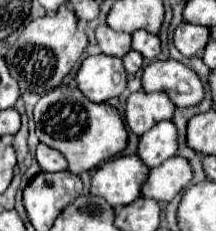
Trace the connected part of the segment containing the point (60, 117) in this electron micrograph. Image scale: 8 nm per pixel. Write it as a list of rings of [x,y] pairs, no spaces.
[[[59,85],[45,93],[35,105],[35,123],[39,141],[61,151],[69,161],[69,171],[75,175],[99,167],[127,147],[127,129],[121,113],[109,103],[89,101],[73,85]]]

